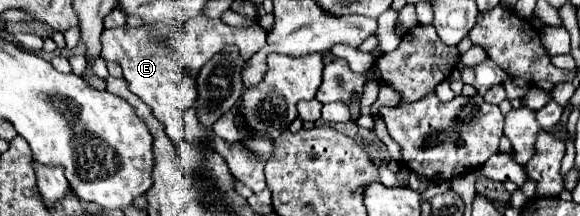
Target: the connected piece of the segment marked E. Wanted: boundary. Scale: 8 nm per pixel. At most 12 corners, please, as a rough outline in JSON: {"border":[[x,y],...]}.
{"border":[[192,18],[176,36],[112,28],[102,58],[182,142],[186,80],[226,44],[248,60],[262,28]]}

